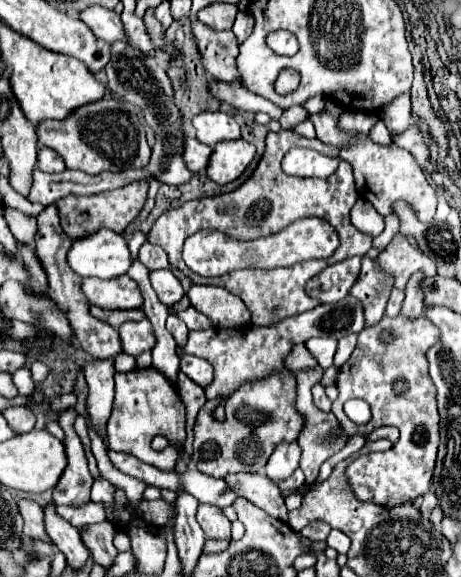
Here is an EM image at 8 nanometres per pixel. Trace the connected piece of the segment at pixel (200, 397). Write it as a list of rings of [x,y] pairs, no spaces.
[[[183,372],[177,374],[177,390],[183,398],[183,402],[187,404],[186,408],[186,439],[184,450],[189,455],[193,453],[194,432],[193,427],[196,421],[197,414],[205,404],[205,392],[199,384],[195,384],[191,378],[187,378]]]

